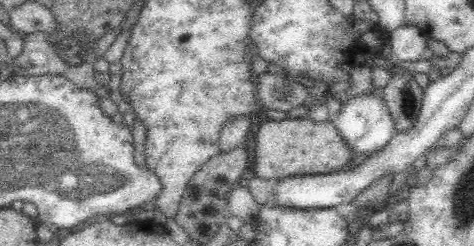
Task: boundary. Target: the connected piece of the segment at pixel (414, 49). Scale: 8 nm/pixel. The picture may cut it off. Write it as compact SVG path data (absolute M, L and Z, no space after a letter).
M402 24L387 36L390 39L391 62L418 61L427 47L428 36L419 27Z

